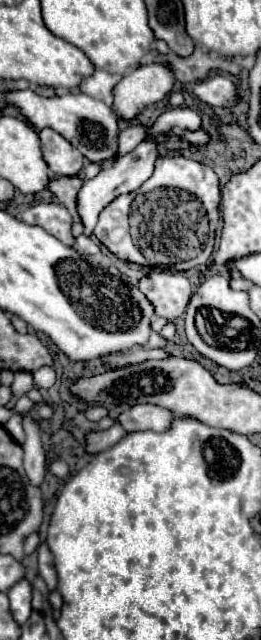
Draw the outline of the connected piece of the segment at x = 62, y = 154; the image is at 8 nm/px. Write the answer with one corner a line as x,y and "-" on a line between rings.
52,128
40,130
44,160
56,176
76,176
84,168
84,156

